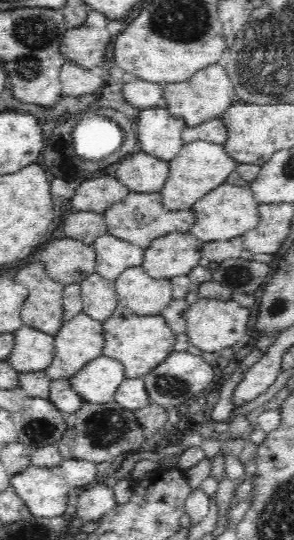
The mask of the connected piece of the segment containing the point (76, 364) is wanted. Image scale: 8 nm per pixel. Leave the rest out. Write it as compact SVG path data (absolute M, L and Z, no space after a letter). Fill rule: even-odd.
M84 312L63 323L54 337L54 358L45 369L52 380L72 378L87 362L103 355L103 322Z

